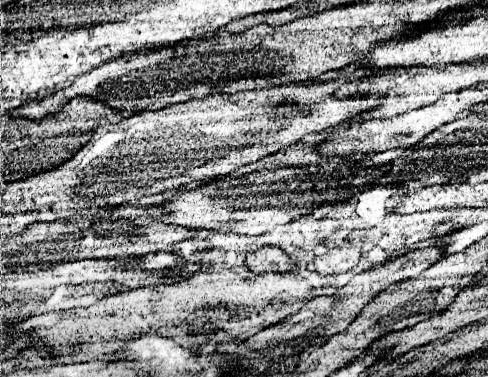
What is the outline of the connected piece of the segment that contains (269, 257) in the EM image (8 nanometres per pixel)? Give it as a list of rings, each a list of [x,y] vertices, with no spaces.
[[[261,246],[255,252],[249,252],[245,258],[245,266],[255,272],[287,272],[293,270],[295,264],[291,262],[291,258],[277,246]]]

